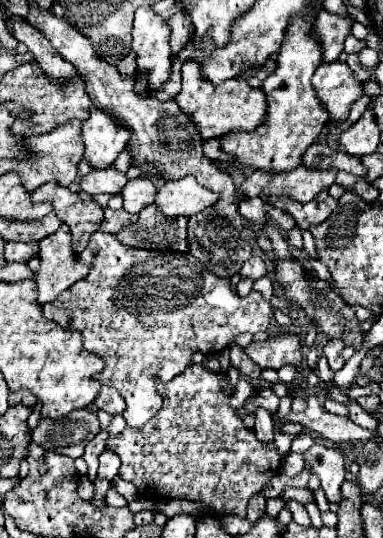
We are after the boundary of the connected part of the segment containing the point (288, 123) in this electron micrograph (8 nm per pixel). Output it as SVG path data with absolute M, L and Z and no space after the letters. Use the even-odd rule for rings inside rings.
M299 19L291 23L287 39L277 55L275 71L263 81L267 93L269 109L265 121L249 133L227 133L219 139L221 151L235 157L237 163L259 169L267 175L277 175L283 171L293 171L301 165L301 157L311 143L317 141L323 125L327 123L327 113L319 107L315 91L311 87L311 75L321 63L321 47L311 37L311 27L303 27Z

